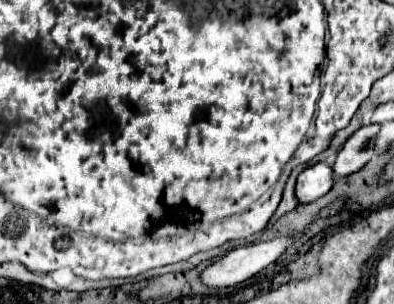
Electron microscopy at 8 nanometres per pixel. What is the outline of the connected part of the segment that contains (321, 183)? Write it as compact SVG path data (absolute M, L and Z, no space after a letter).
M317 163L317 165L307 167L297 177L295 197L301 205L311 203L311 201L317 201L319 197L327 195L331 187L333 187L333 169L325 163Z

